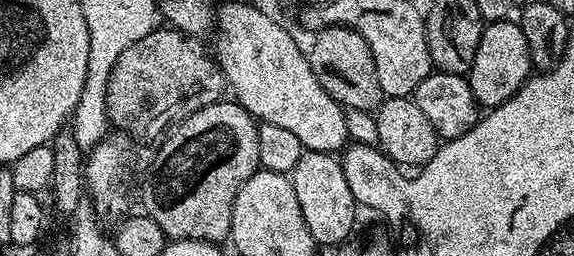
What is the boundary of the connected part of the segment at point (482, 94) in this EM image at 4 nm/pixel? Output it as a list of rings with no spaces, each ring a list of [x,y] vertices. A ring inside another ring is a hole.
[[[506,18],[486,23],[481,30],[479,50],[475,50],[475,62],[471,62],[467,73],[471,94],[482,109],[498,108],[525,85],[532,68],[527,38],[523,38],[523,30],[516,19]]]

